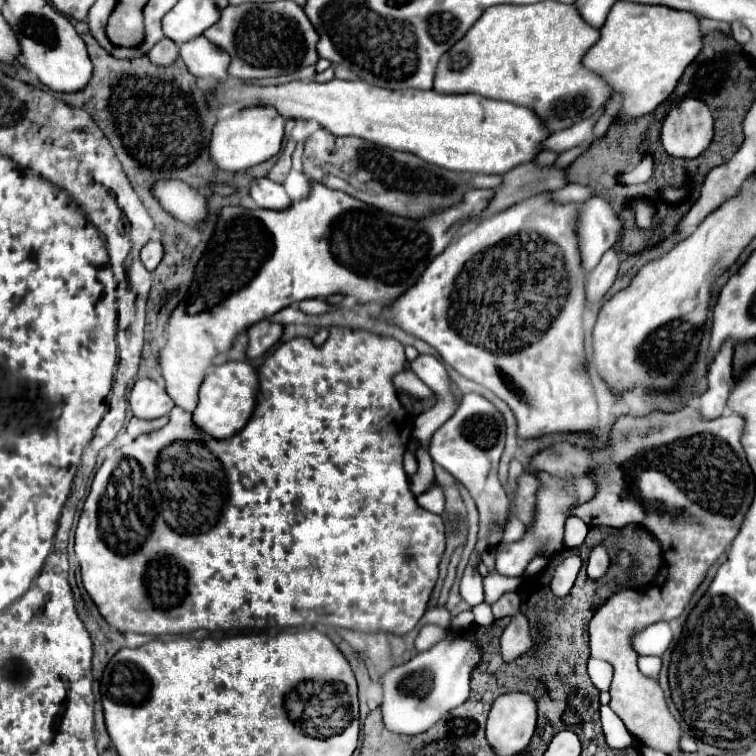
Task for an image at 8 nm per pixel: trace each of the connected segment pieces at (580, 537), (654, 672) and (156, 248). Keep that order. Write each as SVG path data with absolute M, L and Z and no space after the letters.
M571 516L571 518L567 520L567 526L565 526L565 538L563 538L565 546L567 546L567 548L581 546L583 540L585 540L585 536L587 536L587 530L589 530L589 526L587 526L581 518Z
M639 656L639 670L647 678L655 678L657 680L659 670L661 670L661 658L657 658L657 656Z
M149 240L143 248L141 248L141 262L143 266L151 272L157 268L157 264L163 258L163 244L159 240Z

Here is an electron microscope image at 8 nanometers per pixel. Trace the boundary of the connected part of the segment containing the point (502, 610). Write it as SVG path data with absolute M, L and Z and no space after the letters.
M517 592L503 594L499 600L492 604L491 609L495 619L514 616L519 612L521 600Z

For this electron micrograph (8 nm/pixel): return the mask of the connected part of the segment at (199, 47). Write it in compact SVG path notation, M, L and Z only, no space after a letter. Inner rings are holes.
M197 36L195 40L181 44L179 54L187 64L189 72L195 76L201 76L201 78L209 76L219 82L229 78L227 68L231 64L231 58L219 46L211 44L205 36Z

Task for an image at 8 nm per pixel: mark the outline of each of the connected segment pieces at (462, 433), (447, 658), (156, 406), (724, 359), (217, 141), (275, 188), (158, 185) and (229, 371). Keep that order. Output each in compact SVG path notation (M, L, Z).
M465 394L455 410L455 414L435 430L431 442L429 442L429 454L431 458L441 464L449 474L455 476L471 494L471 498L477 504L479 510L479 538L475 552L463 572L459 594L469 606L477 606L484 601L484 589L481 574L477 572L477 562L479 554L487 546L495 546L501 540L503 526L505 526L505 516L509 508L509 498L507 492L503 490L499 478L497 478L497 466L499 466L499 456L505 446L505 422L499 410L487 402L479 394Z
M447 636L427 652L419 652L409 662L387 670L381 676L381 714L385 728L405 736L427 732L441 716L461 706L469 698L469 676L479 660L481 650L475 642L463 640L459 636Z
M141 378L133 384L129 392L129 406L137 418L153 420L169 414L175 404L171 402L165 388L161 388L155 380Z
M727 342L715 356L711 368L709 368L709 388L701 396L699 412L705 420L719 418L725 412L727 398L731 394L731 358L733 358L733 346Z
M263 104L245 106L233 116L227 116L215 124L211 138L211 158L219 168L229 172L239 172L259 162L265 162L281 150L283 126L285 120L273 106L263 106Z
M259 178L259 182L251 182L251 198L259 208L265 210L287 210L291 206L291 198L285 188L269 178Z
M155 180L151 194L165 212L187 226L199 226L207 220L207 194L187 186L183 180Z
M231 360L231 362L215 366L213 372L207 374L207 378L201 384L199 404L193 412L193 422L219 440L237 434L249 422L255 410L257 388L259 388L257 370L249 362Z

